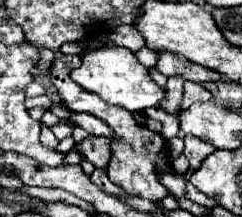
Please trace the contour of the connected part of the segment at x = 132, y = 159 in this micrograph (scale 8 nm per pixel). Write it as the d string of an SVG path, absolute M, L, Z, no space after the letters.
M61 55L53 61L51 69L49 69L49 75L51 75L51 83L57 87L59 95L63 97L65 105L75 111L75 113L89 113L89 115L95 115L99 117L101 121L105 121L115 133L117 133L117 139L113 139L113 157L107 165L107 175L109 179L119 185L125 193L133 195L133 197L141 197L141 199L149 199L149 201L161 201L163 197L167 197L169 193L165 191L165 187L159 183L157 179L157 165L159 163L167 163L167 141L155 133L155 131L149 131L145 125L139 125L133 115L121 107L115 107L115 105L109 105L107 101L103 101L101 97L93 95L93 93L87 93L81 85L77 85L69 73L81 65L81 57L77 55Z

